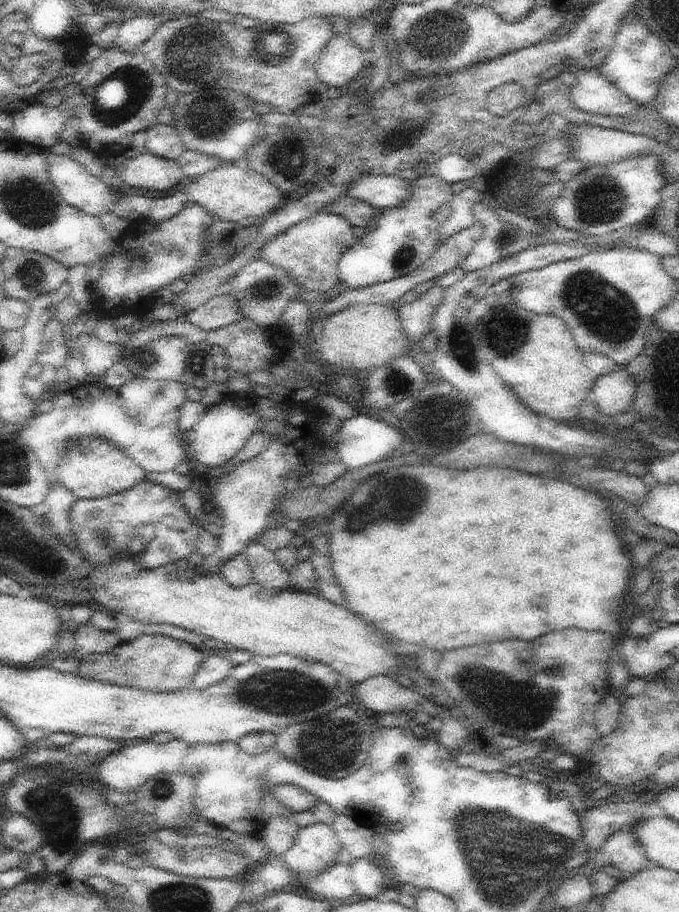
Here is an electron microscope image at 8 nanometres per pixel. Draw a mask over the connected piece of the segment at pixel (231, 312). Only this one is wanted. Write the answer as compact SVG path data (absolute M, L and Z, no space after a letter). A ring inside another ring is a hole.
M232 294L214 296L197 310L190 312L186 319L207 332L221 330L230 324L242 322L239 304Z

